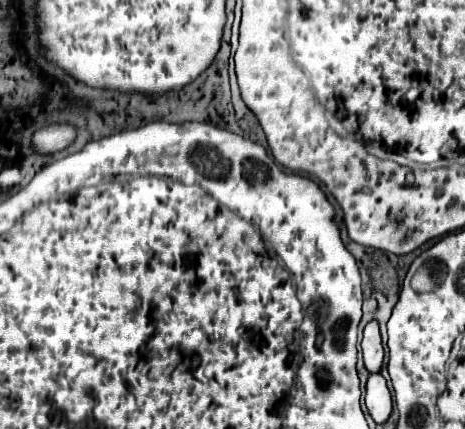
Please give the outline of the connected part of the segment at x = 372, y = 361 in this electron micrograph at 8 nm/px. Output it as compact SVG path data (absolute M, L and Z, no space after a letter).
M371 320L365 326L361 348L363 348L365 368L369 372L379 372L381 370L381 364L383 364L383 344L381 344L381 334L379 334L377 320Z

